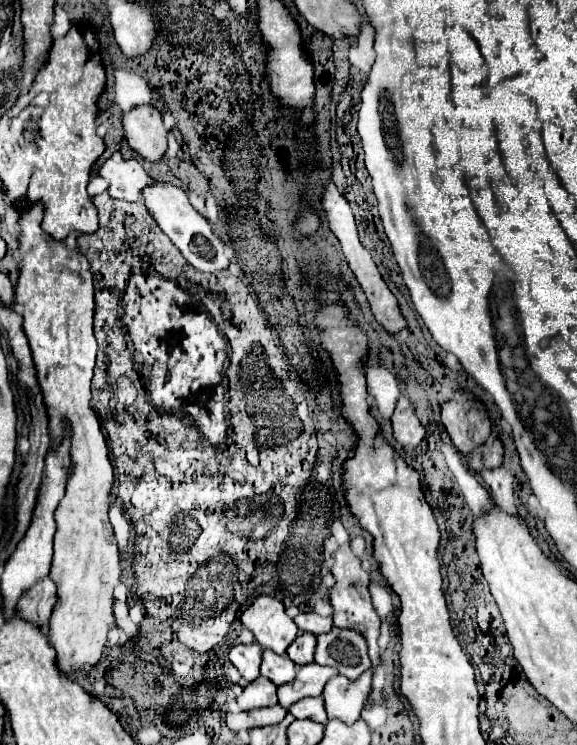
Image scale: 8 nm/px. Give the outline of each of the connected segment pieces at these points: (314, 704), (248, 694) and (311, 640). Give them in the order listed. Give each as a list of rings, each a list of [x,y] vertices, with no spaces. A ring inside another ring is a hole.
[[[305,698],[305,700],[299,700],[297,704],[293,704],[289,708],[289,712],[295,716],[295,718],[309,718],[309,720],[315,720],[319,724],[327,724],[327,714],[325,714],[325,708],[323,708],[323,698]]]
[[[263,676],[253,680],[245,686],[243,694],[237,698],[237,704],[241,710],[253,710],[253,708],[265,708],[277,704],[277,686],[269,684]]]
[[[301,634],[295,638],[295,642],[289,646],[287,654],[295,664],[309,664],[313,662],[313,652],[315,652],[317,638],[313,634]]]

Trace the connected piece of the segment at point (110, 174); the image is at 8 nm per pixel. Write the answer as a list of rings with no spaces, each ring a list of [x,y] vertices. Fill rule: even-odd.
[[[121,154],[109,158],[99,174],[111,182],[109,194],[127,202],[141,202],[143,190],[155,182],[137,160],[125,160]]]

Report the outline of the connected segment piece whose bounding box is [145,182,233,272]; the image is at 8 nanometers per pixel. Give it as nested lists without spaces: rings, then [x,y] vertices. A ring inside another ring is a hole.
[[[155,182],[153,188],[147,188],[147,192],[145,192],[145,206],[157,220],[159,228],[181,250],[181,254],[193,268],[197,268],[201,272],[219,272],[219,270],[225,270],[231,266],[233,250],[227,244],[223,244],[223,240],[219,242],[219,236],[213,232],[209,222],[203,216],[199,216],[199,212],[191,206],[187,194],[181,188],[163,184],[163,182]],[[219,244],[221,244],[221,250],[219,250]]]

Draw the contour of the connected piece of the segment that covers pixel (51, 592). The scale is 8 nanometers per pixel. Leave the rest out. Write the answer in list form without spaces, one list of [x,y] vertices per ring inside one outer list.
[[[45,576],[39,582],[35,582],[17,602],[17,614],[29,622],[35,622],[43,628],[47,624],[53,606],[57,602],[57,588],[55,582]]]

